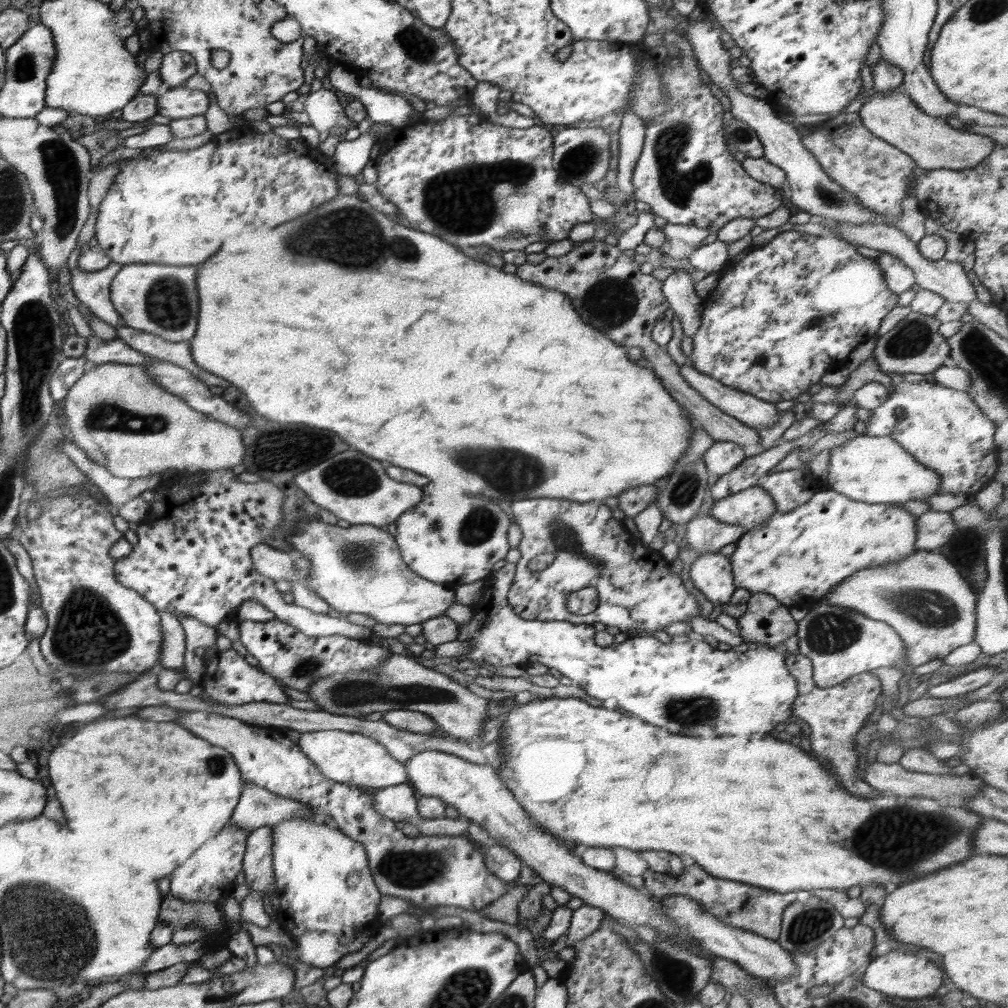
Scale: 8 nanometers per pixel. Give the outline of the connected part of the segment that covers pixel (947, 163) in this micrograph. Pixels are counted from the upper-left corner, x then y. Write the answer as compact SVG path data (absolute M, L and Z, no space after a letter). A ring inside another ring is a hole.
M900 89L894 90L894 92L888 92L888 94L880 94L875 92L872 98L862 104L858 114L864 126L882 140L887 143L893 144L896 148L899 148L901 152L908 154L916 166L925 168L926 170L934 169L950 169L950 170L962 170L966 168L974 168L977 164L982 163L994 150L996 144L992 137L970 132L963 124L959 127L953 127L948 123L947 119L942 117L932 117L926 114L918 105L906 94L902 93Z

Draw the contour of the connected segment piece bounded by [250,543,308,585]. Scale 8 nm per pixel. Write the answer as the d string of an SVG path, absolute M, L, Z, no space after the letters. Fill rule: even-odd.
M266 543L256 544L250 550L253 568L268 578L300 582L306 585L308 573L297 570L293 564L295 556L290 552L280 551Z

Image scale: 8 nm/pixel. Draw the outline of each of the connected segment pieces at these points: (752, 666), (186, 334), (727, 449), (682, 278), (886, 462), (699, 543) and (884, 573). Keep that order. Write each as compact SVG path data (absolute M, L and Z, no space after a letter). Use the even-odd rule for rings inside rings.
M507 562L504 567L491 572L484 580L481 596L471 605L470 622L459 626L456 640L468 640L471 650L461 659L474 662L486 661L492 668L517 664L524 668L540 662L548 668L555 668L562 675L576 680L592 698L606 700L615 698L617 705L650 722L654 726L666 728L674 734L690 734L696 727L696 738L704 737L704 724L719 736L754 736L768 734L779 722L794 720L792 703L798 696L797 680L786 668L786 656L783 649L766 646L752 647L747 651L735 652L729 647L714 649L706 641L690 639L685 643L662 643L652 636L630 636L626 641L608 647L601 647L594 642L592 625L571 624L567 621L525 620L518 616L508 604L508 592L515 577L516 564Z
M132 263L124 265L110 285L110 300L128 327L158 335L170 342L189 341L198 322L198 292L194 266Z
M716 440L703 454L703 461L709 474L718 474L718 476L734 470L745 458L744 450L738 444L726 440Z
M674 269L663 281L663 294L682 327L683 336L694 338L702 323L704 301L694 292L695 283L688 270Z
M858 435L844 446L832 448L829 454L828 486L857 502L912 503L934 497L944 484L938 472L920 464L890 436Z
M710 513L697 514L686 523L686 533L682 538L686 539L690 550L702 555L710 552L718 553L724 546L736 543L746 531L744 526L714 519Z
M917 550L896 564L856 572L826 594L826 598L819 601L819 604L822 603L854 609L868 618L882 620L894 628L906 643L906 663L910 666L907 674L910 674L913 668L935 658L943 659L955 648L975 640L977 597L972 586L960 576L956 566L948 558L928 550Z

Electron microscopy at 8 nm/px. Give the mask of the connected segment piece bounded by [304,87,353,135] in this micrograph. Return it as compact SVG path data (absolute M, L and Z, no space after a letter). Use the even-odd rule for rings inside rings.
M324 87L308 95L304 102L304 112L308 114L311 126L321 135L334 126L349 128L353 123L346 116L345 108L340 105L336 94Z

